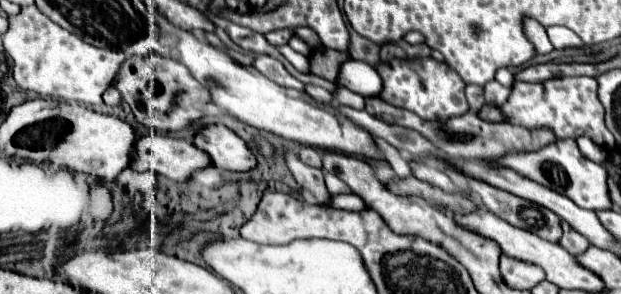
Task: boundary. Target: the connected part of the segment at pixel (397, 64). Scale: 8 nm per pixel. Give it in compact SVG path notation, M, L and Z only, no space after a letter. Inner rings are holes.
M432 57L426 59L392 59L390 63L380 63L376 67L384 81L384 89L380 93L380 99L404 107L408 111L414 111L422 119L448 119L450 115L462 115L468 111L466 95L464 95L464 81L456 71L452 71L446 63L440 63Z

